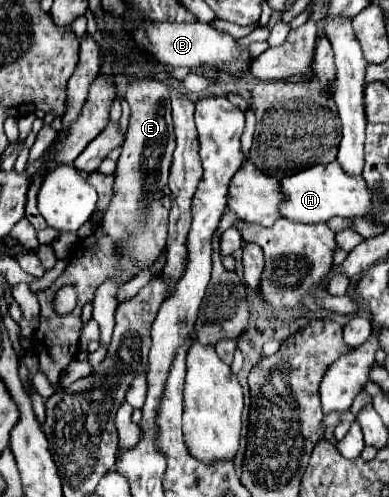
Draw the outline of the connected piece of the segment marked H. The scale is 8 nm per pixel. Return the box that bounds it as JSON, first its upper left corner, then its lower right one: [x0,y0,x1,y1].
[281,162,373,222]

